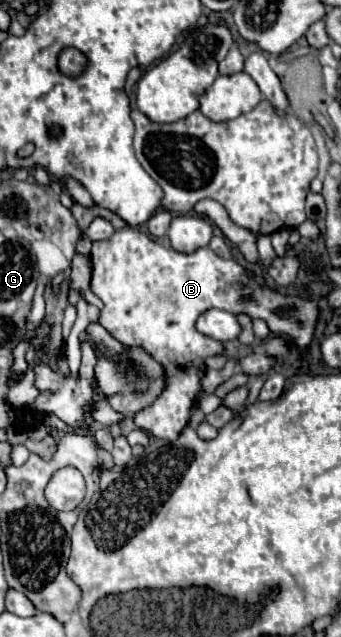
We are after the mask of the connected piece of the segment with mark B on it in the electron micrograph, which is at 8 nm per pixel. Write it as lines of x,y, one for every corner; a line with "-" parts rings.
126,226
125,229
115,231
111,239
105,241
93,241
91,249
91,291
101,297
105,307
101,309
99,323
123,345
131,347
143,347
149,351
167,371
167,387
161,393
161,397
147,409
139,411
135,415
135,425
159,439
175,441
183,427
187,425
189,411
193,405
195,395
201,391
201,377
203,377
203,359
209,355
224,354
223,344
214,339
209,339
195,331
197,317
207,309
225,309
238,315
245,313
252,319
263,319
273,335
287,337
291,345
297,347
301,355
309,349
317,319
319,319
319,307
313,299
303,299
299,295
281,295
279,291
271,289
263,277
247,271
243,265
239,265
235,259
221,259
217,253
213,253
209,247
203,247
195,253
177,253
171,247
165,247
163,243
138,228

